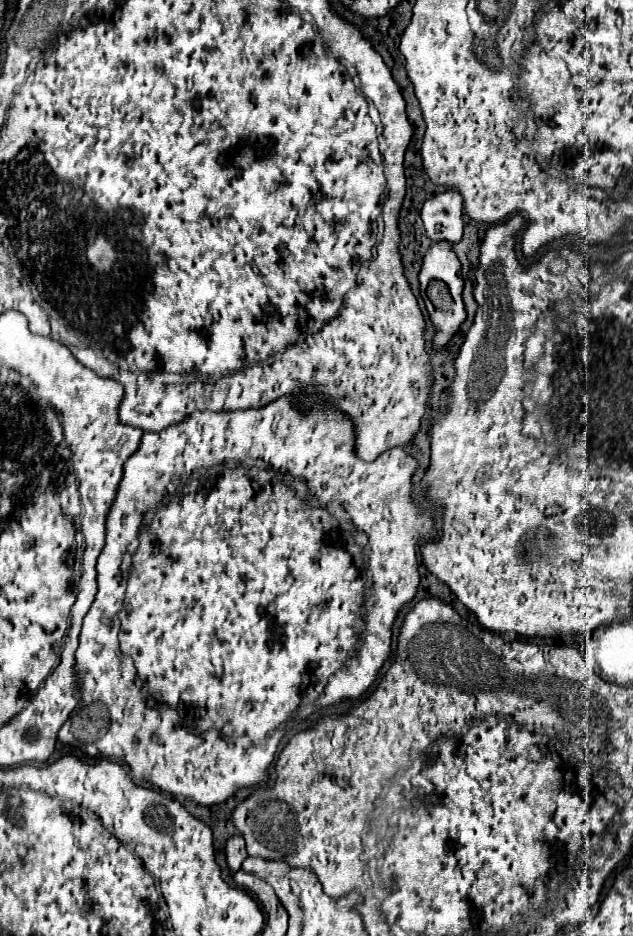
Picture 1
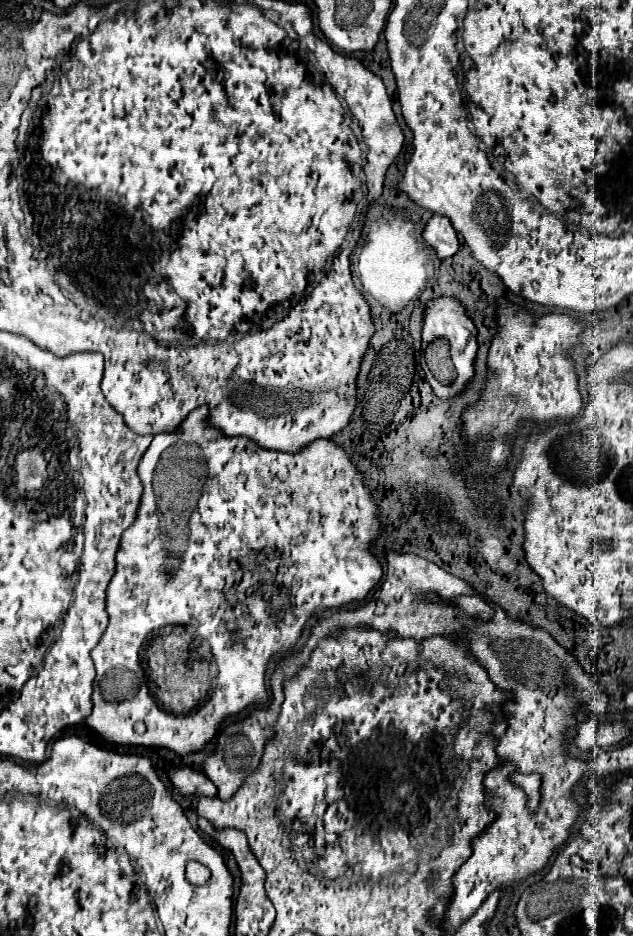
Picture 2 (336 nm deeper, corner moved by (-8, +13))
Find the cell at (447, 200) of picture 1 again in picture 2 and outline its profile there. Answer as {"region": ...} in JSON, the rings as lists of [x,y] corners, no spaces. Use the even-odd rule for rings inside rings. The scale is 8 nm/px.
{"region":[[[434,214],[428,220],[422,236],[430,246],[436,248],[438,258],[442,258],[442,260],[458,252],[458,234],[452,226],[452,220],[446,218],[446,216]]]}

